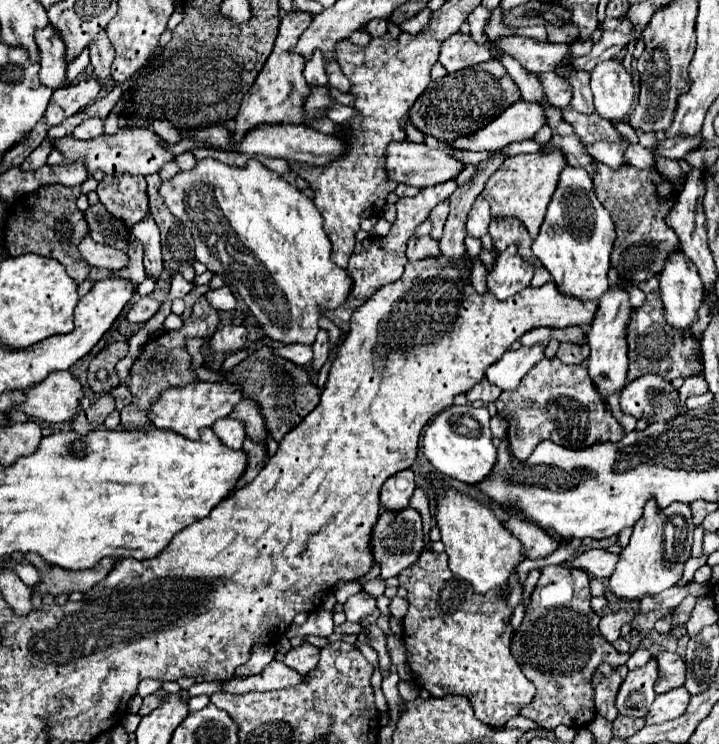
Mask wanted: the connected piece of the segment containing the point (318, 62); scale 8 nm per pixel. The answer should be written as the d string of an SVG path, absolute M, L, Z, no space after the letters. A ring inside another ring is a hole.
M316 50L312 60L306 64L304 68L304 78L310 86L326 86L328 84L328 76L324 72L324 62L322 62L322 54Z

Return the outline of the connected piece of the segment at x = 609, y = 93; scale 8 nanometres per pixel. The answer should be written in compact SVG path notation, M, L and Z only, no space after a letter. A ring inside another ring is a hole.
M620 60L600 62L590 74L590 86L594 92L596 112L606 120L622 120L634 98L634 86L630 72L622 66Z

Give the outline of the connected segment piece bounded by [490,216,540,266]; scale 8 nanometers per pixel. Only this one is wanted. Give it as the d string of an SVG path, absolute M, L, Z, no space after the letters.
M502 216L502 218L492 218L490 222L490 236L492 236L492 242L496 246L496 250L504 250L508 248L510 244L518 244L518 250L520 254L534 262L534 266L540 266L538 258L534 258L532 250L530 250L530 244L532 244L532 238L528 236L524 224L520 224L518 220L512 220L510 216Z

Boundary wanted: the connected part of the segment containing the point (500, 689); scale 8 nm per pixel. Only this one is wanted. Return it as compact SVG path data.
M432 550L424 552L412 568L400 572L398 582L408 592L406 598L410 602L408 614L404 616L402 622L404 622L406 656L416 686L428 690L434 698L444 698L450 694L466 696L474 708L476 718L492 728L502 728L510 718L518 716L520 710L532 702L536 688L528 678L524 678L518 662L510 654L510 640L514 628L510 624L512 610L506 602L508 596L500 600L500 596L492 596L492 592L484 596L472 592L464 580L458 580L450 572L448 556L444 552L436 554Z

